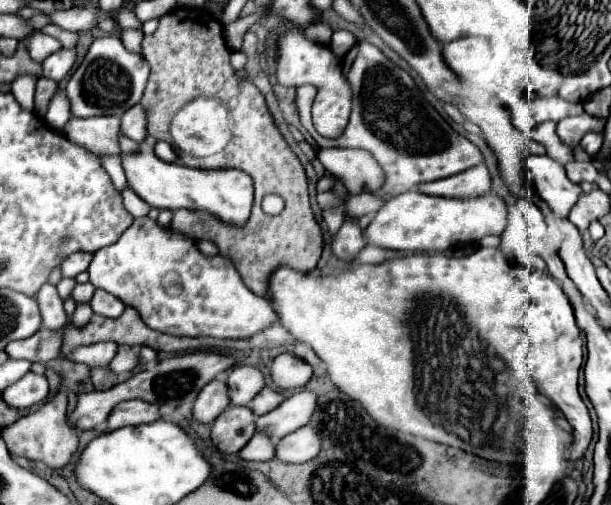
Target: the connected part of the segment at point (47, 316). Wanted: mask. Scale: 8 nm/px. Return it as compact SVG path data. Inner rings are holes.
M42 285L42 289L36 293L40 313L42 313L42 327L48 331L58 331L62 325L66 325L66 311L62 305L62 299L54 285Z

